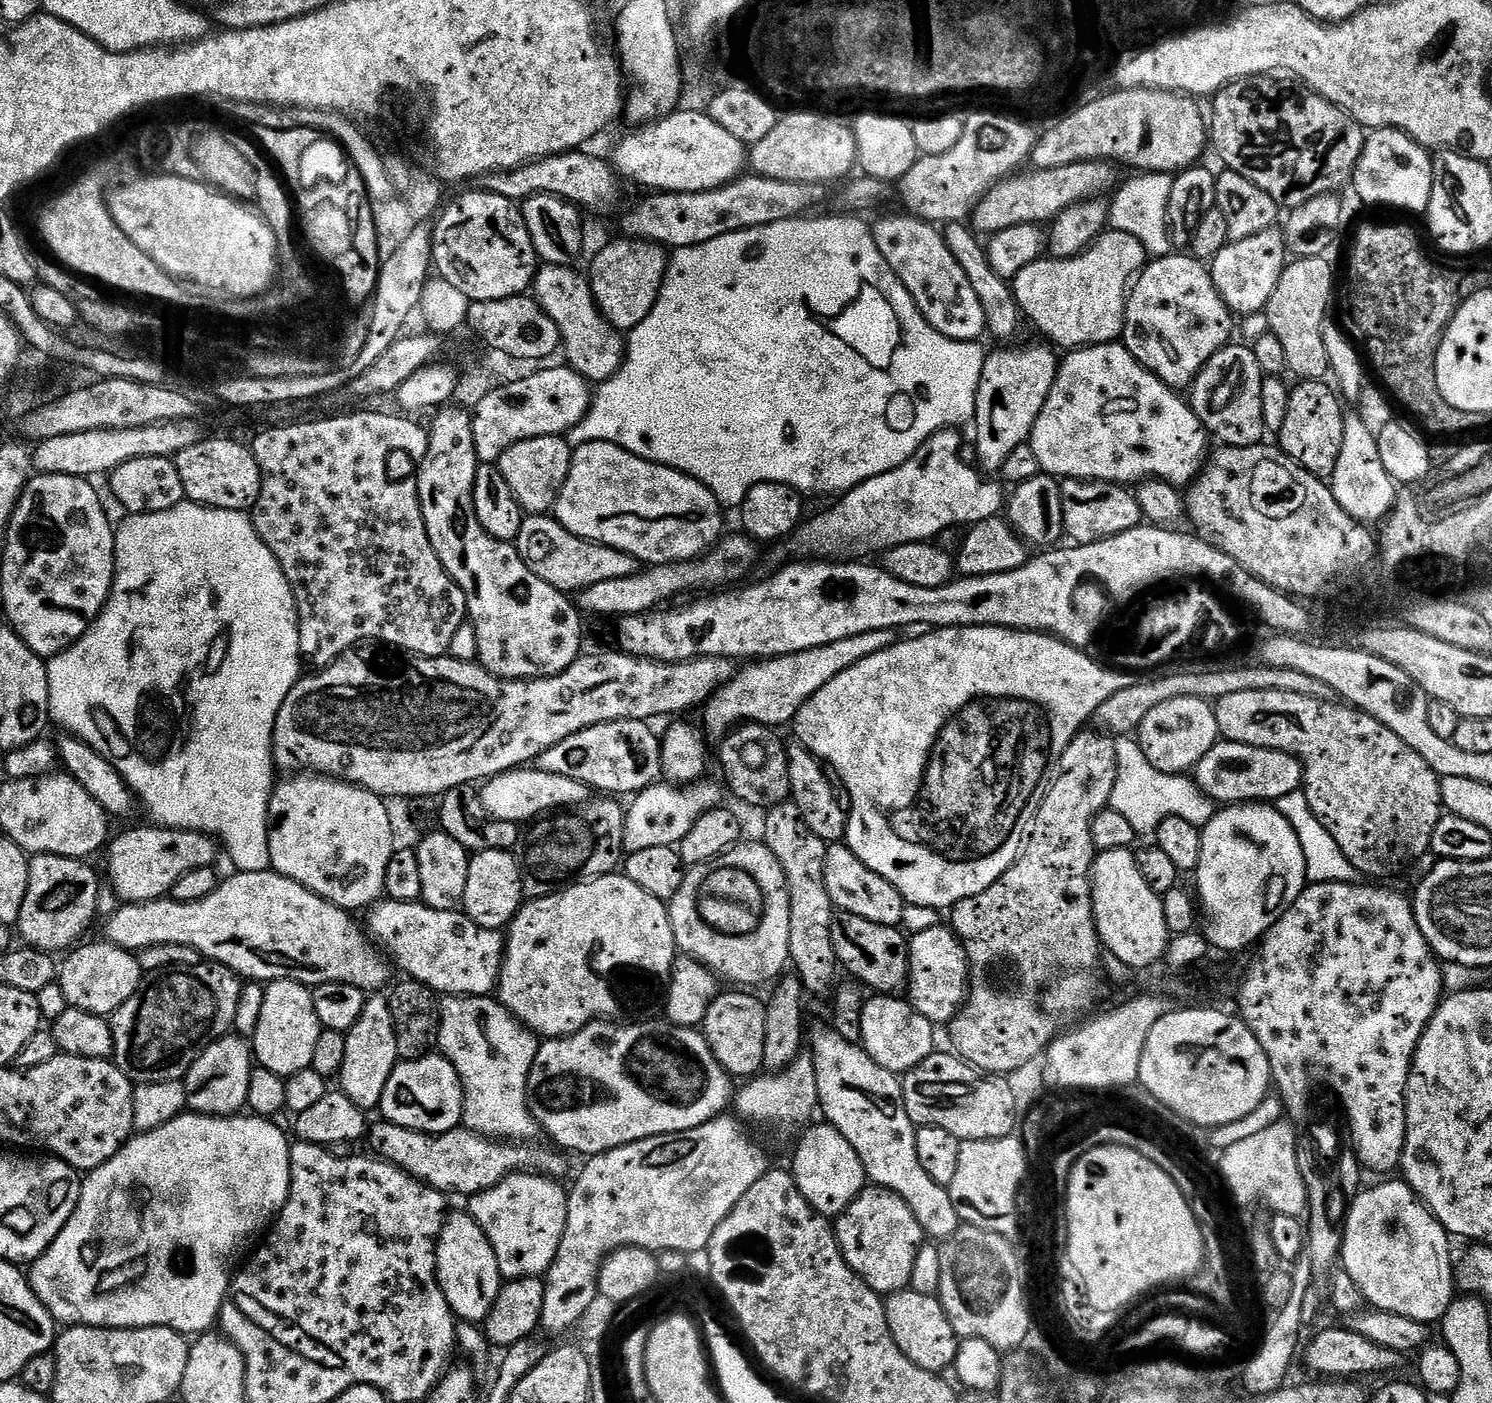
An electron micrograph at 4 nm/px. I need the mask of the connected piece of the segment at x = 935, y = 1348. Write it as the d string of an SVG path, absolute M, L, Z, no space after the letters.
M905 1290L895 1293L887 1304L888 1333L903 1356L925 1374L948 1372L955 1362L958 1337L948 1321L943 1303L936 1296Z

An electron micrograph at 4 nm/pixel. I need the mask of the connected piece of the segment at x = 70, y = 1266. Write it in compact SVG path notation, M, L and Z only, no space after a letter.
M181 1114L170 1122L149 1132L133 1135L121 1148L120 1153L102 1166L83 1177L80 1185L80 1201L66 1226L54 1238L54 1242L37 1260L31 1261L32 1273L26 1279L32 1285L32 1292L52 1313L53 1320L64 1326L85 1324L88 1328L173 1328L181 1334L196 1332L204 1334L216 1320L224 1300L230 1296L230 1277L233 1275L232 1259L243 1244L248 1244L262 1230L267 1229L279 1217L280 1209L288 1200L292 1185L292 1154L290 1140L284 1137L282 1129L271 1119L255 1114L235 1116L210 1116L207 1114Z

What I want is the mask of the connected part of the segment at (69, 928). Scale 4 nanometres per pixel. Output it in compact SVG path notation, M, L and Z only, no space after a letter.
M54 854L29 859L28 889L18 921L19 939L21 936L27 947L60 954L71 949L77 943L75 940L91 926L96 916L96 903L100 900L100 884L96 881L95 870L88 864L91 863Z

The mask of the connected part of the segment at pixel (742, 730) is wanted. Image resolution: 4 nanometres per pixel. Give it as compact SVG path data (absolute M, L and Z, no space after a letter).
M745 723L737 727L720 744L720 768L724 771L723 783L727 791L732 792L741 800L741 805L767 810L777 808L791 797L790 770L788 769L789 749L779 740L777 733L770 728L764 728L760 724Z

